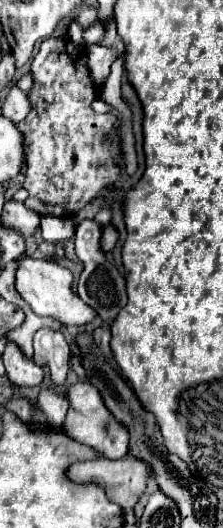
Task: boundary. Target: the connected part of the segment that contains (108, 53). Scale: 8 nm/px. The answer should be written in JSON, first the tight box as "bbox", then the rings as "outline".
{"bbox":[85,45,119,93],"outline":[[[87,45],[85,49],[87,49],[87,67],[91,67],[93,85],[97,93],[101,93],[105,79],[109,77],[111,71],[111,63],[119,59],[119,51],[115,47],[97,47],[97,45]]]}

